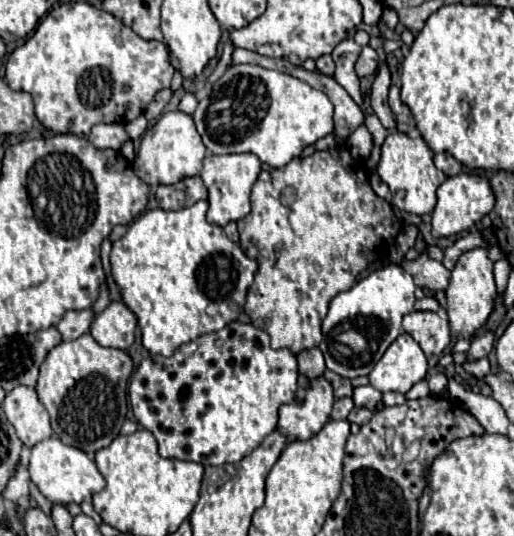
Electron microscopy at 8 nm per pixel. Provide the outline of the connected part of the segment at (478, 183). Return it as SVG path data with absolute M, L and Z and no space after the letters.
M459 174L459 176L447 178L437 190L437 204L431 214L431 234L435 238L441 238L441 236L453 236L463 230L469 230L485 214L491 212L493 204L495 204L495 196L491 192L487 178L477 174Z

